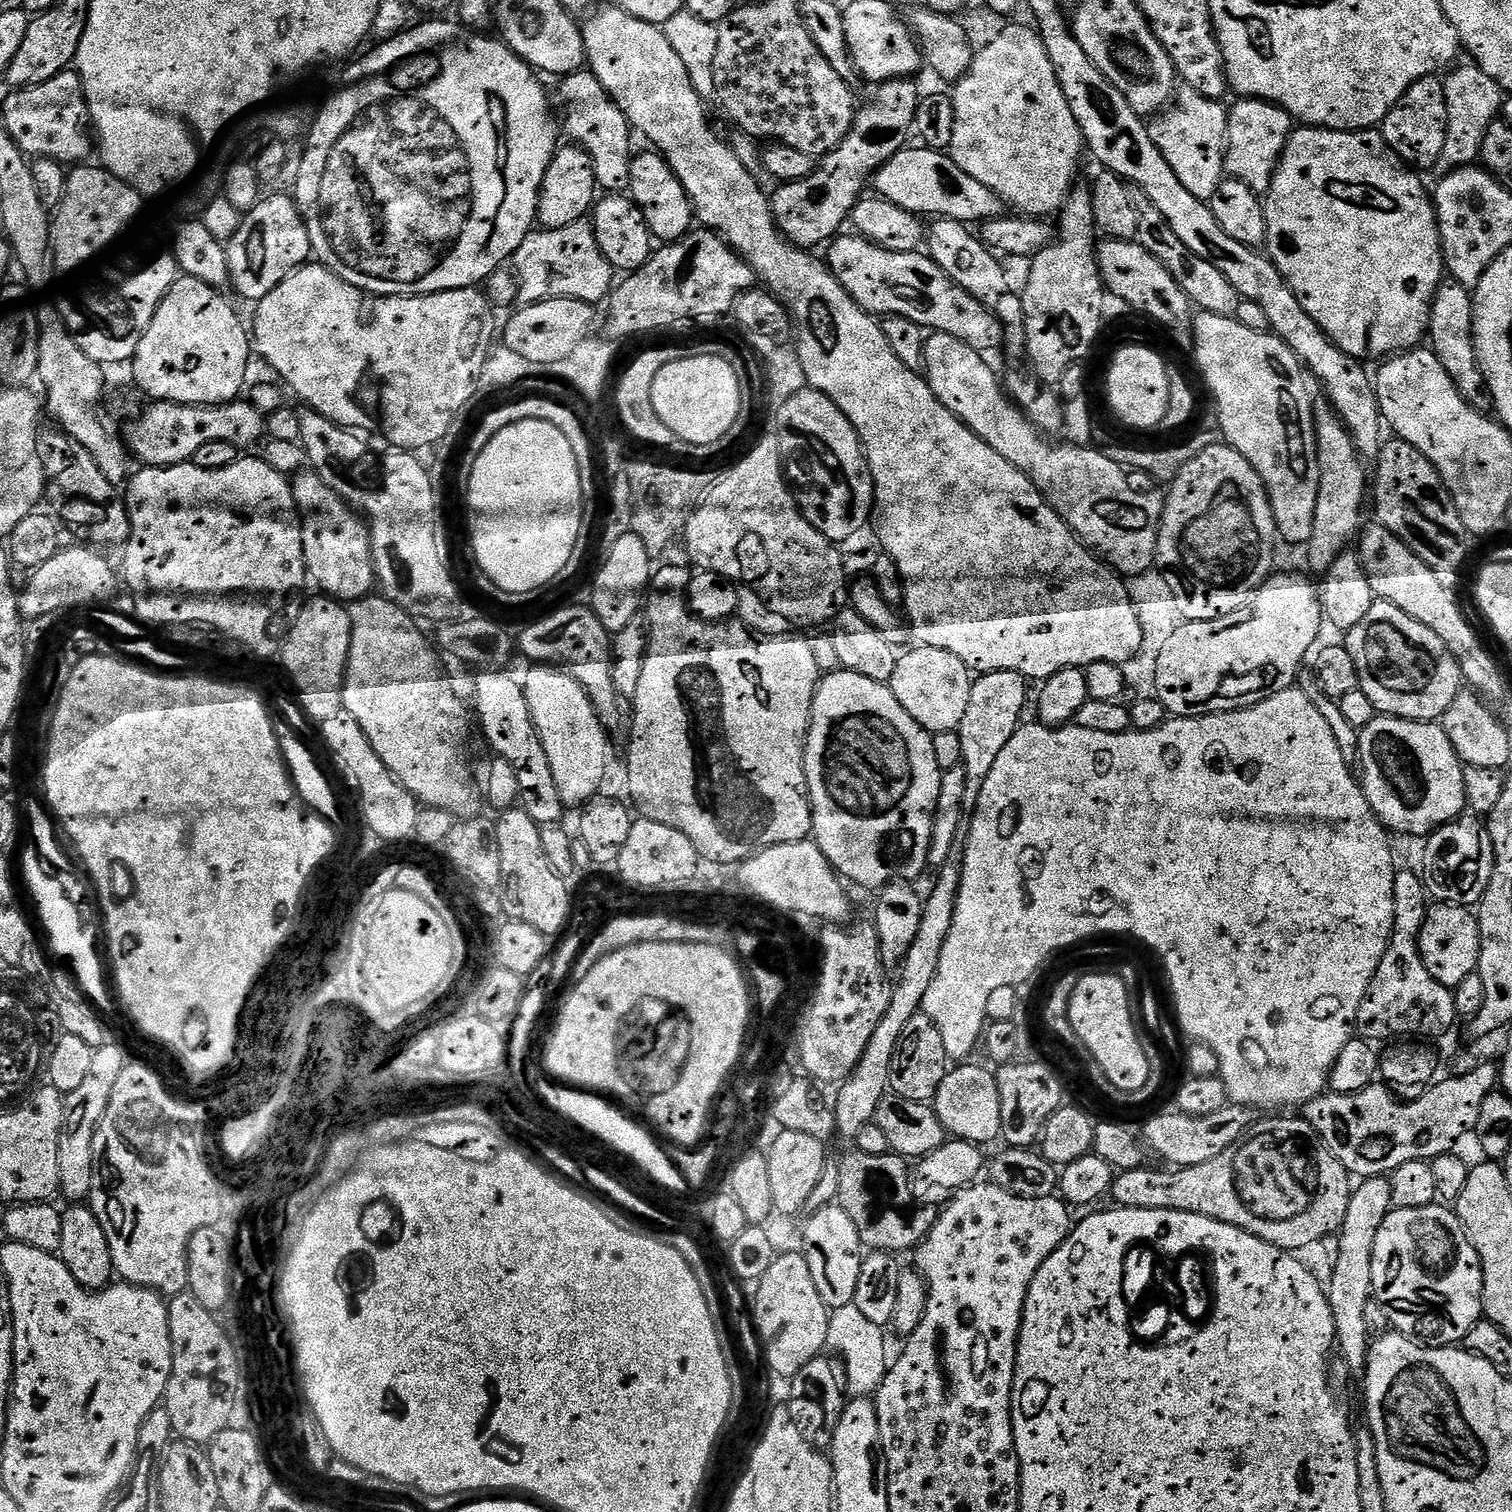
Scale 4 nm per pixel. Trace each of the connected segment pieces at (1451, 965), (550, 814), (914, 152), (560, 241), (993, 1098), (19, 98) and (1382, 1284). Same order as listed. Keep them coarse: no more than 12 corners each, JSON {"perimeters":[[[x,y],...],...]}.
{"perimeters":[[[1428,908],[1426,970],[1455,989],[1480,966],[1480,921],[1467,908]],[[480,670],[480,728],[518,777],[519,807],[541,826],[566,806],[530,718],[523,683]],[[905,146],[875,195],[918,217],[980,226],[1003,198],[947,151]],[[587,219],[518,246],[521,305],[599,305],[612,263]],[[953,1067],[934,1101],[949,1137],[1001,1139],[1002,1102],[984,1068]],[[65,70],[4,100],[29,158],[84,162],[88,103]],[[1453,1209],[1389,1212],[1372,1295],[1429,1348],[1480,1323],[1484,1271]]]}

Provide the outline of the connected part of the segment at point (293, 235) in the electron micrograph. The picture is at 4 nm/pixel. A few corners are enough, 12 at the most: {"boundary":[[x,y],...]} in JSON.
{"boundary":[[265,195],[227,241],[231,287],[259,302],[312,256],[295,199]]}

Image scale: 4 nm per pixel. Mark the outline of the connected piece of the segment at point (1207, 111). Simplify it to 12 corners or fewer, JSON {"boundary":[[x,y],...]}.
{"boundary":[[1191,90],[1148,124],[1194,198],[1226,178],[1228,108]]}

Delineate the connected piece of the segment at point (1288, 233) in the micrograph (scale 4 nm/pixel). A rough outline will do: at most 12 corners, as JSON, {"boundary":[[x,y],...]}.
{"boundary":[[1300,126],[1266,252],[1347,356],[1425,343],[1436,205],[1379,131]]}

